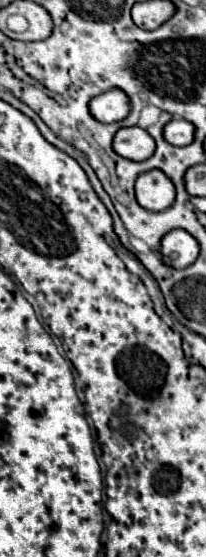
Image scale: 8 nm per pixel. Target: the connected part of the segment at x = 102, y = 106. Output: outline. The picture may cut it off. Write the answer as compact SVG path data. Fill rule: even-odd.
M108 89L90 101L90 113L102 123L114 123L128 117L132 105L122 89Z

